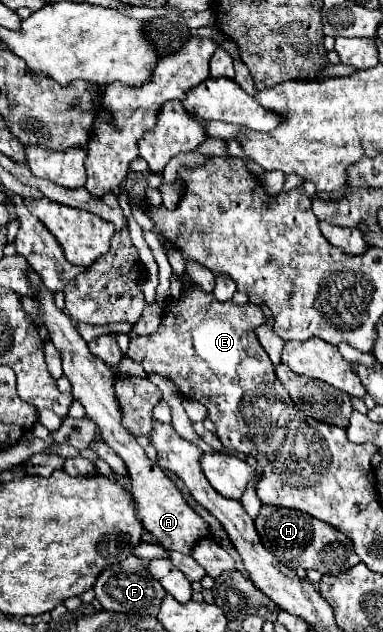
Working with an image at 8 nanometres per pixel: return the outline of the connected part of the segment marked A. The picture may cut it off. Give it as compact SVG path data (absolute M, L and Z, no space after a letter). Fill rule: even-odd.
M31 271L29 281L31 281L33 289L39 289L39 297L37 297L37 301L41 303L39 319L47 327L53 345L61 351L63 373L67 375L67 379L73 385L73 391L71 391L73 399L79 401L85 407L87 417L97 425L97 429L101 433L101 439L127 465L127 475L131 479L131 493L133 493L135 503L137 503L137 515L139 515L139 519L143 521L143 527L149 533L149 535L143 535L143 541L161 545L161 547L165 547L169 551L179 551L179 553L189 555L193 545L195 545L195 541L201 541L203 537L211 537L209 525L187 505L185 497L175 487L175 483L165 475L165 471L145 455L145 451L137 443L135 435L127 427L123 427L123 423L121 423L121 417L123 417L121 415L121 407L119 407L119 401L115 397L115 375L113 375L111 367L103 365L103 361L99 361L97 357L93 357L87 351L87 343L79 335L79 331L73 325L71 317L67 317L67 313L63 313L63 311L59 311L55 307L53 293L43 287L39 275Z

